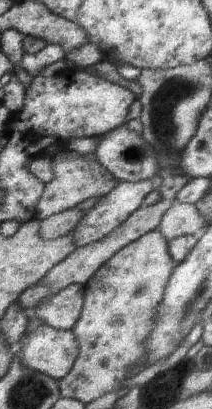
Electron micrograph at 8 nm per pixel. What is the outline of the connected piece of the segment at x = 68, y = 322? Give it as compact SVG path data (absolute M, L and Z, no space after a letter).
M75 283L53 295L46 305L35 306L35 316L54 329L69 331L80 319L83 303L84 285Z

